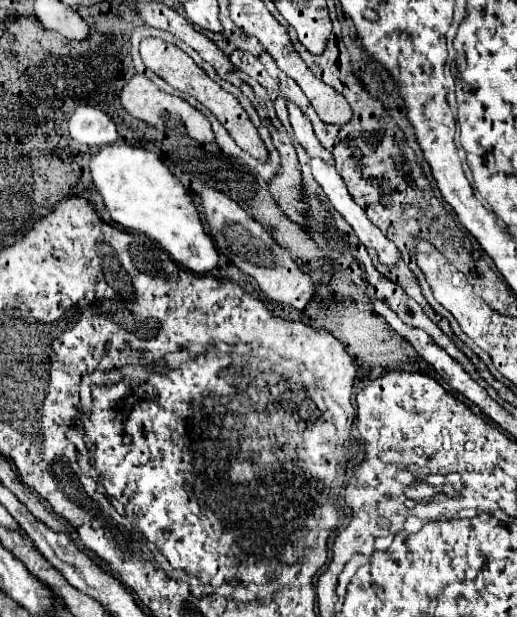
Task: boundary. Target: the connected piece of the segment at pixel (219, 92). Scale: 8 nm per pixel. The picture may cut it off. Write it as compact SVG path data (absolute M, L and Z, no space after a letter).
M145 38L145 40L141 40L141 58L143 58L143 64L149 70L153 70L159 78L163 78L175 90L193 96L207 110L211 110L219 118L219 122L227 128L227 132L231 134L231 138L235 140L235 144L239 144L241 150L249 152L253 158L263 160L263 162L269 158L269 152L267 152L267 148L265 148L265 144L263 144L257 128L253 126L251 118L247 116L247 112L243 110L243 106L239 104L239 100L233 94L229 94L227 90L223 90L217 82L213 82L183 50L179 50L173 44L167 44L165 40L159 40L159 38Z

